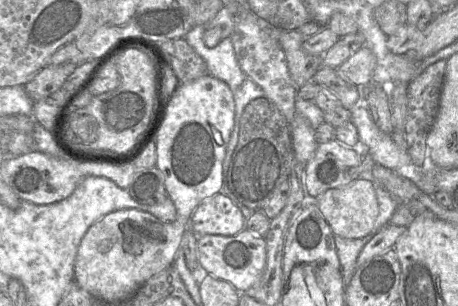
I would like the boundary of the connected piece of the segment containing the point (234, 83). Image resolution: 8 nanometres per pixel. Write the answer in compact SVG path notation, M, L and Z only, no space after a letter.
M205 24L196 25L183 38L205 61L209 74L224 81L233 91L236 90L247 76L237 61L231 37L209 48L203 41L204 31Z

